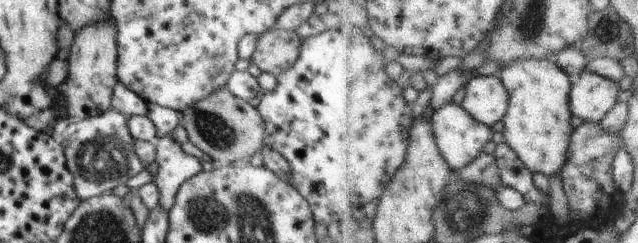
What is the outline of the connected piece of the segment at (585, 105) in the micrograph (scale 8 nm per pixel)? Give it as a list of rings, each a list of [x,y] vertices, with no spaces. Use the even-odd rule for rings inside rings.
[[[586,71],[572,91],[572,110],[586,122],[601,123],[620,103],[621,84]]]

